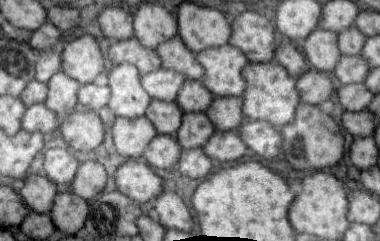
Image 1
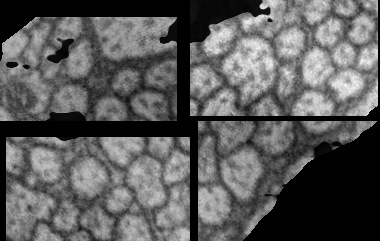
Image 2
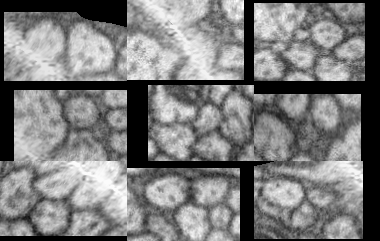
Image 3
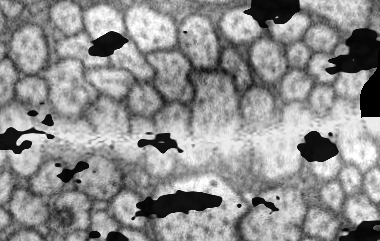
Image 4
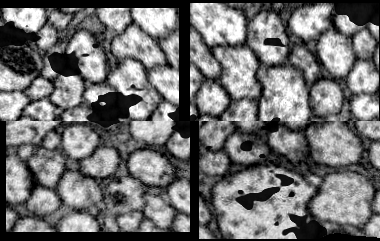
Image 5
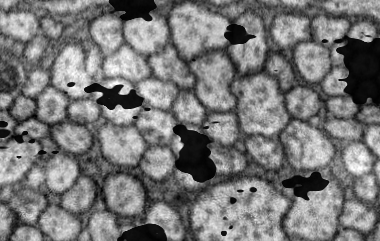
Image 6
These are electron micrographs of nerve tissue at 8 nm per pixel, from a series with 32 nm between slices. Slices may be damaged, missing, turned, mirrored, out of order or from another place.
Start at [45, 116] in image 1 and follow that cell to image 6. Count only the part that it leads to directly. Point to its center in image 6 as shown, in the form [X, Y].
[35, 129]

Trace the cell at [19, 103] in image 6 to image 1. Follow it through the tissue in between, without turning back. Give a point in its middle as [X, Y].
[35, 93]

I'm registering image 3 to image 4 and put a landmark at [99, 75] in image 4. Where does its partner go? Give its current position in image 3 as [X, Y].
[46, 179]

